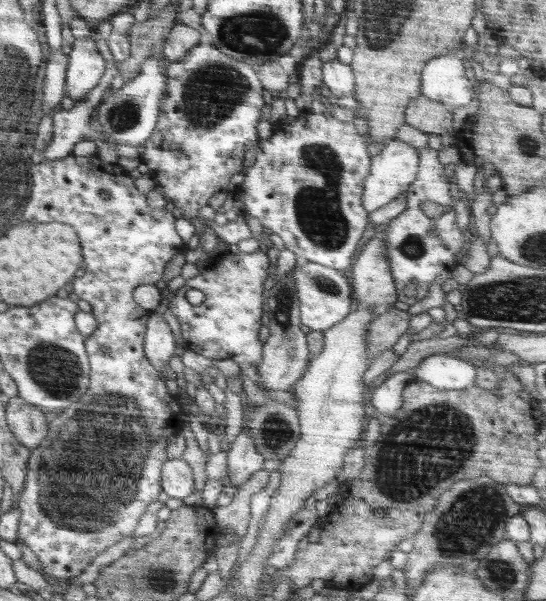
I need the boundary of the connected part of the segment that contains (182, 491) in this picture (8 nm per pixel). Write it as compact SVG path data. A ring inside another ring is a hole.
M167 459L163 471L163 492L169 498L187 498L193 493L194 482L191 467L182 459Z

